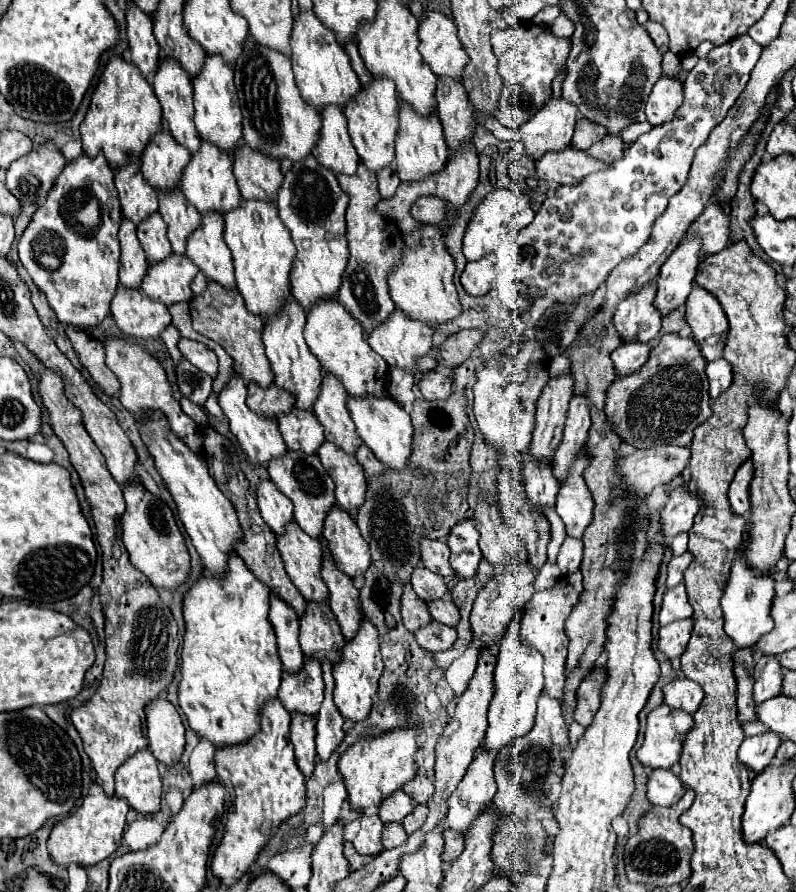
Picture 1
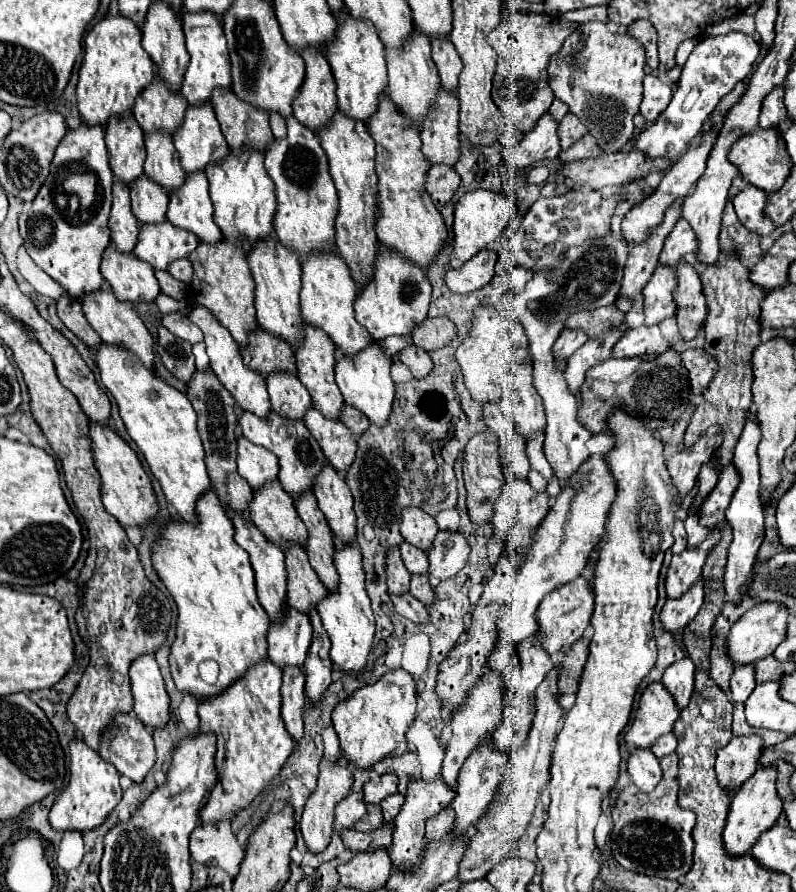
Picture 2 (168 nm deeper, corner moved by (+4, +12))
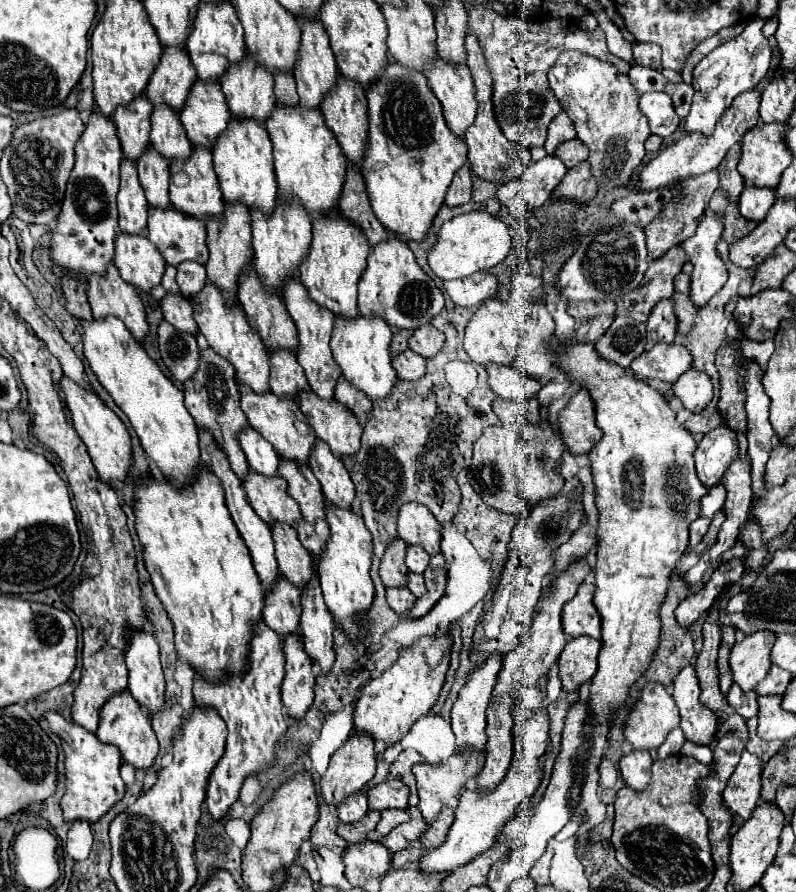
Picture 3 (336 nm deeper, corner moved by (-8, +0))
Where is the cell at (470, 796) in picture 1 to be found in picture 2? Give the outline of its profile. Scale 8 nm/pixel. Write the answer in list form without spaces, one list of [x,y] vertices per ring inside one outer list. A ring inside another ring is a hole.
[[[485,668],[483,678],[479,678],[479,684],[475,684],[475,688],[471,688],[471,692],[467,694],[463,708],[459,708],[459,712],[453,712],[453,718],[449,722],[453,736],[449,738],[449,742],[445,746],[445,758],[443,758],[443,768],[441,768],[443,780],[453,788],[457,784],[457,774],[459,774],[463,762],[467,760],[469,752],[475,750],[485,736],[493,734],[499,720],[501,720],[501,708],[503,708],[503,704],[501,704],[501,696],[503,696],[501,684],[503,682],[499,680],[499,676],[495,676],[495,672],[491,672],[491,668]]]

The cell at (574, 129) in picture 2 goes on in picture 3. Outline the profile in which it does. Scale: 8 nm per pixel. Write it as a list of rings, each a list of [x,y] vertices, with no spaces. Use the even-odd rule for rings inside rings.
[[[573,138],[573,140],[567,140],[567,142],[559,144],[557,150],[555,150],[555,156],[559,156],[567,168],[573,168],[581,160],[587,160],[589,152],[587,152],[587,146],[581,144],[581,140]]]

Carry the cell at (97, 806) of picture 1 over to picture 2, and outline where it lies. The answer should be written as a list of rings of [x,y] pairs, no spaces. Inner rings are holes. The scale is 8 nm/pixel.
[[[75,736],[69,740],[69,784],[63,792],[55,796],[49,812],[49,822],[55,830],[91,830],[107,818],[107,814],[121,802],[119,772],[113,764],[103,760],[93,748],[89,748],[83,738]]]

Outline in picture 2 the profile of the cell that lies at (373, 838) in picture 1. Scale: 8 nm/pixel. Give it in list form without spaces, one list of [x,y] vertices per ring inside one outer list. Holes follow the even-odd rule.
[[[349,792],[347,798],[343,798],[335,806],[335,820],[341,828],[353,828],[357,820],[361,820],[367,812],[367,806],[363,802],[363,792]]]

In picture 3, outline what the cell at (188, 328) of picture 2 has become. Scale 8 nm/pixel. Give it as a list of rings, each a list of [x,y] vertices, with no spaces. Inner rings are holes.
[[[167,294],[165,300],[161,302],[161,308],[163,308],[165,320],[169,324],[173,324],[179,332],[185,332],[185,334],[191,334],[191,336],[199,334],[199,328],[197,328],[195,320],[193,320],[191,302],[187,298]]]

